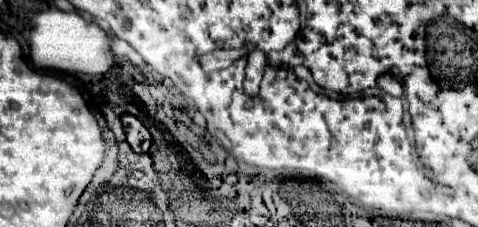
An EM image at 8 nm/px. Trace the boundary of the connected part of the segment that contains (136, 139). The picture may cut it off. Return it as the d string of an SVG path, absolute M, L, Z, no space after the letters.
M124 114L122 116L122 124L124 124L126 138L128 138L128 144L132 146L132 150L138 152L138 154L148 152L150 144L152 144L152 136L146 130L146 126L132 114Z

